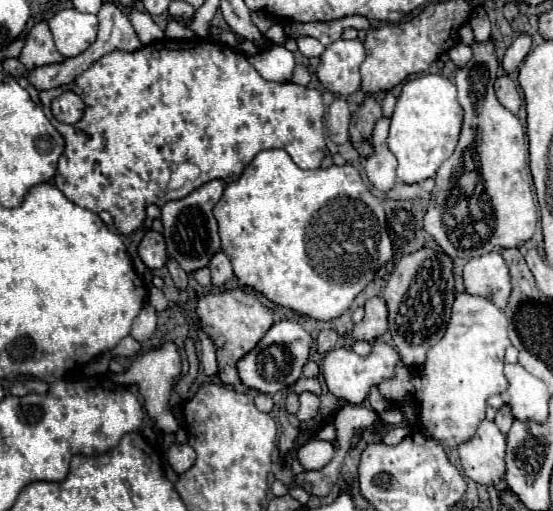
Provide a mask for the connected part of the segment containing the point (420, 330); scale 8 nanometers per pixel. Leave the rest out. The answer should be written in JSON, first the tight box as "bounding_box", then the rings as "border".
{"bounding_box":[384,247,454,367],"border":[[[422,247],[416,253],[402,257],[384,289],[384,301],[388,305],[390,333],[408,367],[420,367],[426,361],[426,353],[446,333],[450,321],[450,309],[454,303],[454,261],[436,247]]]}

